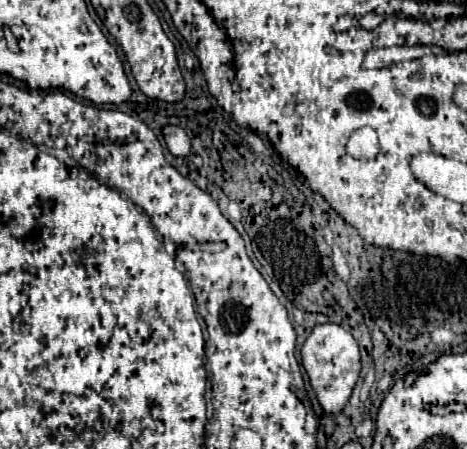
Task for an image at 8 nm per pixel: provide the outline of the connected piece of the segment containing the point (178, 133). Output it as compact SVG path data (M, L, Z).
M165 126L163 129L165 144L173 156L185 158L191 154L191 140L185 130L179 126Z

